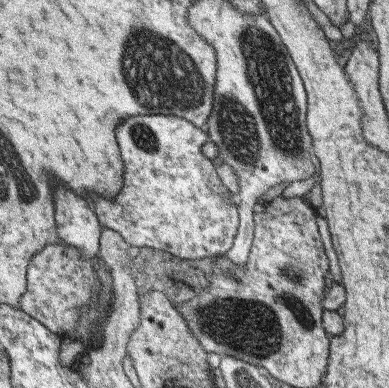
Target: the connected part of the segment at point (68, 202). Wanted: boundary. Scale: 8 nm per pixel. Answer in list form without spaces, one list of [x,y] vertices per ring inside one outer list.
[[[55,185],[52,195],[55,197],[54,220],[60,243],[77,248],[84,256],[95,257],[103,228],[95,212],[85,203],[85,199],[63,185]]]

